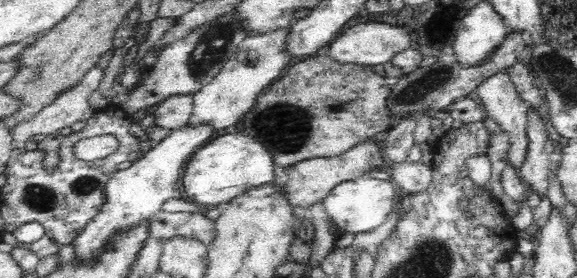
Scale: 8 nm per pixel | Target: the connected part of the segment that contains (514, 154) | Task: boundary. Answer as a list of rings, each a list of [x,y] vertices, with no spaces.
[[[506,71],[490,79],[486,79],[482,85],[479,85],[476,89],[478,91],[477,100],[482,106],[485,116],[490,117],[492,121],[498,124],[500,131],[507,135],[508,147],[505,148],[505,154],[503,159],[508,166],[514,168],[520,167],[524,161],[526,161],[526,155],[528,153],[528,111],[530,105],[524,103],[517,94],[513,81],[509,78]]]

